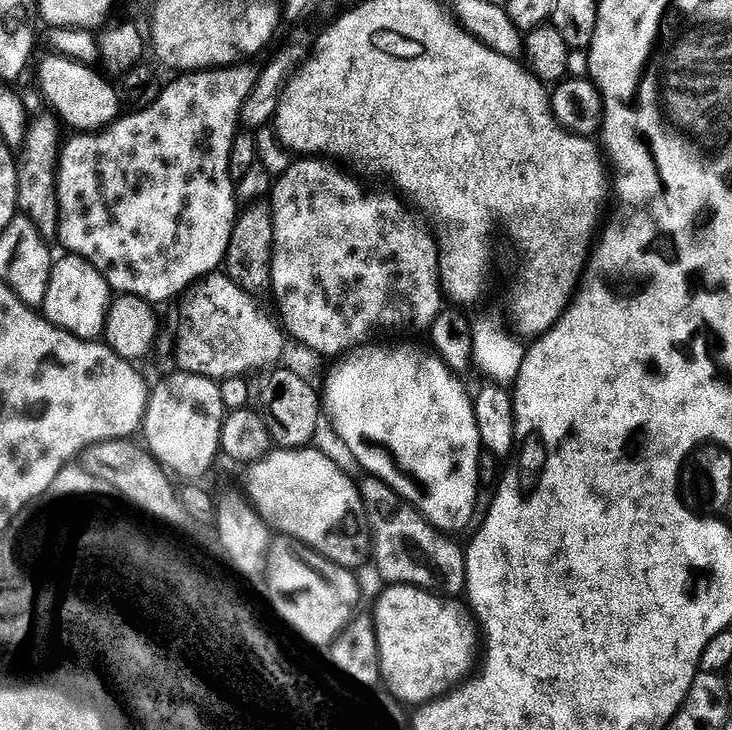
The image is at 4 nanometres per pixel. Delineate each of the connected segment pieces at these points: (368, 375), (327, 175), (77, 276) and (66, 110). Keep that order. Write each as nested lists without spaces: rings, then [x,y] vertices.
[[[396,344],[393,346],[393,348],[362,348],[366,346],[360,346],[357,348],[360,348],[357,350],[357,352],[354,352],[355,350],[349,351],[347,355],[345,355],[343,358],[337,359],[335,361],[336,364],[333,366],[332,369],[328,372],[328,381],[325,382],[324,388],[322,384],[322,404],[323,407],[326,409],[326,416],[328,419],[328,416],[330,419],[332,419],[332,428],[334,431],[337,432],[338,435],[340,435],[340,440],[342,443],[345,444],[346,447],[348,447],[348,452],[350,455],[353,456],[354,459],[357,460],[358,463],[361,464],[362,467],[364,467],[363,471],[367,473],[369,476],[377,476],[378,478],[382,478],[385,480],[385,482],[388,483],[388,485],[391,486],[393,490],[396,491],[396,493],[399,494],[399,496],[402,497],[406,501],[407,504],[412,504],[416,507],[417,510],[420,512],[423,512],[424,517],[427,518],[428,521],[434,525],[435,528],[440,529],[442,532],[447,532],[449,534],[457,534],[456,532],[460,532],[463,530],[464,527],[467,526],[468,523],[472,520],[472,515],[476,512],[476,495],[480,492],[480,452],[482,453],[482,445],[480,442],[480,435],[478,434],[478,426],[476,425],[476,419],[474,418],[474,410],[472,409],[472,401],[473,397],[470,395],[468,396],[468,392],[466,389],[464,389],[464,384],[459,375],[457,373],[453,372],[451,369],[447,367],[447,365],[444,364],[444,361],[439,358],[436,354],[433,354],[431,351],[423,352],[420,348],[415,348],[412,344]]]
[[[300,158],[297,161],[297,164],[296,161],[289,163],[286,171],[281,176],[275,177],[270,193],[272,226],[274,228],[271,295],[276,296],[276,304],[280,307],[280,316],[284,319],[283,331],[291,339],[293,336],[298,343],[313,348],[318,355],[332,356],[331,358],[339,357],[345,353],[352,346],[350,345],[352,340],[360,340],[356,342],[365,341],[362,339],[370,335],[379,324],[384,328],[408,328],[412,324],[414,331],[422,332],[422,334],[427,333],[446,304],[446,297],[440,286],[440,251],[436,247],[433,233],[428,230],[423,232],[408,217],[404,210],[405,205],[399,199],[396,201],[390,196],[371,196],[370,193],[364,192],[363,186],[354,177],[347,176],[340,169],[343,167],[324,158]]]
[[[64,254],[61,260],[59,257],[53,263],[50,286],[46,290],[46,298],[42,305],[42,315],[55,328],[69,332],[71,336],[77,336],[79,340],[99,341],[104,335],[108,305],[113,299],[108,284],[93,264],[86,262],[81,256]]]
[[[55,54],[40,66],[40,88],[48,99],[47,107],[65,125],[80,134],[95,134],[110,124],[115,124],[122,115],[122,101],[117,85],[95,67],[67,60]]]

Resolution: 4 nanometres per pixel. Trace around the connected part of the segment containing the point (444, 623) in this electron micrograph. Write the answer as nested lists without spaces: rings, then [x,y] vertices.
[[[394,584],[383,590],[385,592],[381,596],[375,597],[374,617],[381,674],[392,696],[397,701],[405,700],[408,704],[423,706],[453,691],[473,671],[472,663],[478,660],[478,624],[471,611],[463,603],[460,605],[459,599],[445,598],[424,588],[411,588],[409,584]]]

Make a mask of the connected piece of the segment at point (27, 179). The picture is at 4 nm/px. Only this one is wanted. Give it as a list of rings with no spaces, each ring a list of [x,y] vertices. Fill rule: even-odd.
[[[51,111],[31,117],[23,148],[18,152],[16,166],[16,206],[34,226],[38,226],[45,240],[52,242],[60,234],[60,203],[58,202],[58,174],[60,173],[60,128],[62,124]]]

